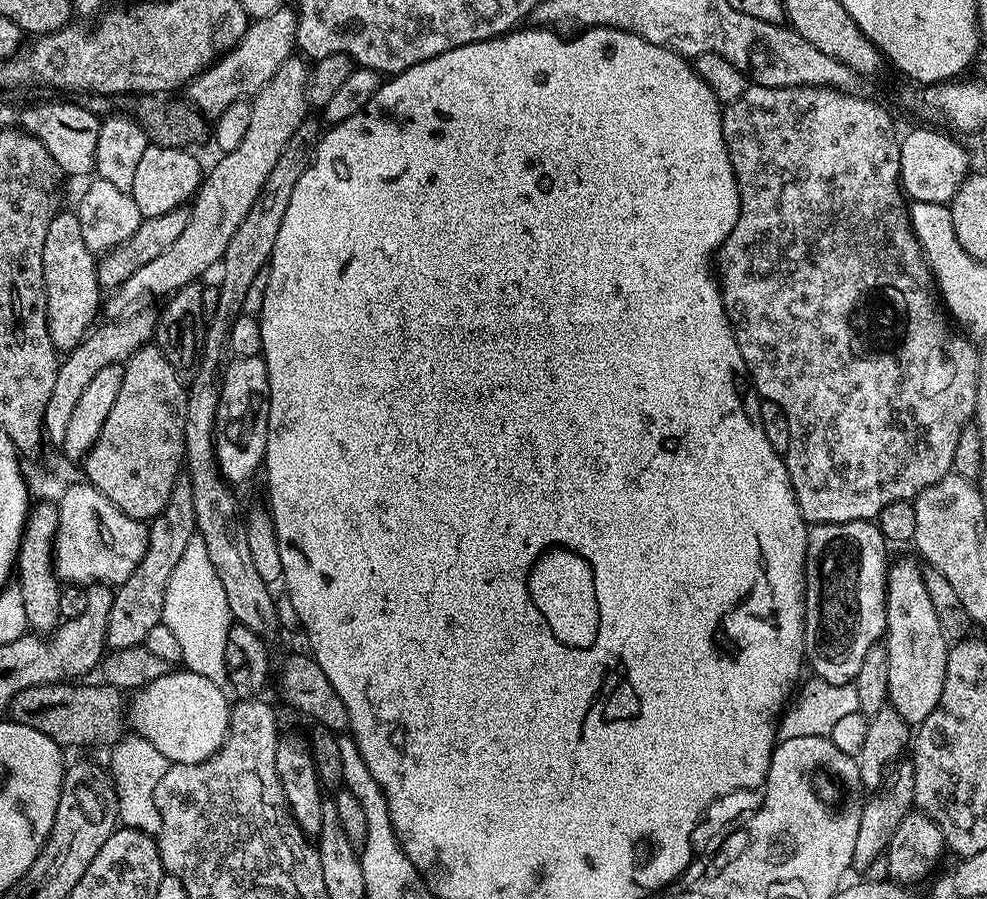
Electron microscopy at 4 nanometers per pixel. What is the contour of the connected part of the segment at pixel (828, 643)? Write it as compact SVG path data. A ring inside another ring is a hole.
M851 520L841 524L814 524L808 528L808 555L804 558L804 655L806 664L813 668L819 679L830 684L845 686L855 681L858 670L862 670L862 658L866 658L866 650L877 647L876 640L886 632L886 609L884 593L886 591L886 559L884 560L886 541L879 527L870 520Z

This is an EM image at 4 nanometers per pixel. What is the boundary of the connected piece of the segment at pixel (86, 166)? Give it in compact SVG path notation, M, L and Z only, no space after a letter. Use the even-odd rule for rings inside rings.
M44 100L41 104L32 104L29 108L22 109L16 120L15 123L23 131L38 138L38 142L42 142L46 150L50 150L50 158L58 162L65 177L87 177L95 169L100 120L97 113L91 112L83 103L63 104L60 100Z

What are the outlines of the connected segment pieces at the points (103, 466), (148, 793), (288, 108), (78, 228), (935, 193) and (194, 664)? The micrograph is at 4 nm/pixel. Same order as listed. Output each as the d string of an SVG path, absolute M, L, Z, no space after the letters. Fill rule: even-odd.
M155 342L139 348L124 364L124 377L118 396L110 406L110 414L106 414L106 422L102 422L98 438L82 457L84 472L88 475L85 476L87 483L93 484L103 496L110 498L110 502L118 506L122 514L135 520L151 521L153 516L157 516L168 505L176 477L182 472L182 461L185 459L183 415L186 388L180 382L182 376L170 366L166 354Z
M136 734L123 737L113 745L110 771L117 785L120 800L119 819L125 827L137 828L148 835L157 835L161 828L161 814L153 802L154 788L168 769L169 760L149 740Z
M289 58L278 74L274 74L274 78L262 86L259 94L251 97L250 127L233 152L223 153L219 157L221 160L209 172L207 169L188 213L186 230L182 230L170 250L158 254L158 258L134 270L130 278L107 293L102 312L108 315L109 321L116 322L141 311L147 305L144 303L148 296L164 298L179 292L188 284L199 281L199 276L207 268L215 264L217 267L223 261L226 246L230 246L230 238L238 234L238 226L242 226L242 218L250 214L250 206L254 206L260 197L266 178L270 178L270 170L278 166L278 158L286 150L290 138L294 138L300 123L306 119L304 108L309 75L309 65L303 59Z
M61 210L50 222L50 230L46 230L46 246L42 246L42 262L52 345L57 350L68 350L85 335L88 319L98 312L102 302L102 289L96 273L98 260L86 242L82 242L82 225L75 211Z
M916 128L913 132L903 133L900 140L900 183L905 193L918 202L934 202L947 205L960 188L964 177L969 175L968 152L956 140L951 140L944 132L935 132L932 128Z
M197 534L186 542L186 550L182 550L182 558L178 558L178 566L174 566L174 574L170 574L166 594L164 595L164 614L162 622L170 626L174 638L178 638L178 646L182 646L180 659L183 667L189 672L198 674L202 678L209 678L210 682L222 689L229 687L228 679L228 632L234 627L234 619L230 606L227 605L226 591L218 576L214 563L210 562L206 542Z

